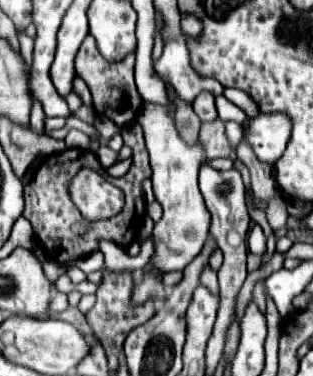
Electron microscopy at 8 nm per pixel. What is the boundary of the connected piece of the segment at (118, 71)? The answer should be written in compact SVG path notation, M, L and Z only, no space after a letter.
M86 37L76 55L76 71L78 71L78 77L84 79L86 85L90 87L94 109L100 117L112 119L118 127L136 119L138 107L142 107L142 97L138 95L134 85L134 55L130 55L130 59L124 59L122 63L106 63L106 59L98 55L94 39Z

